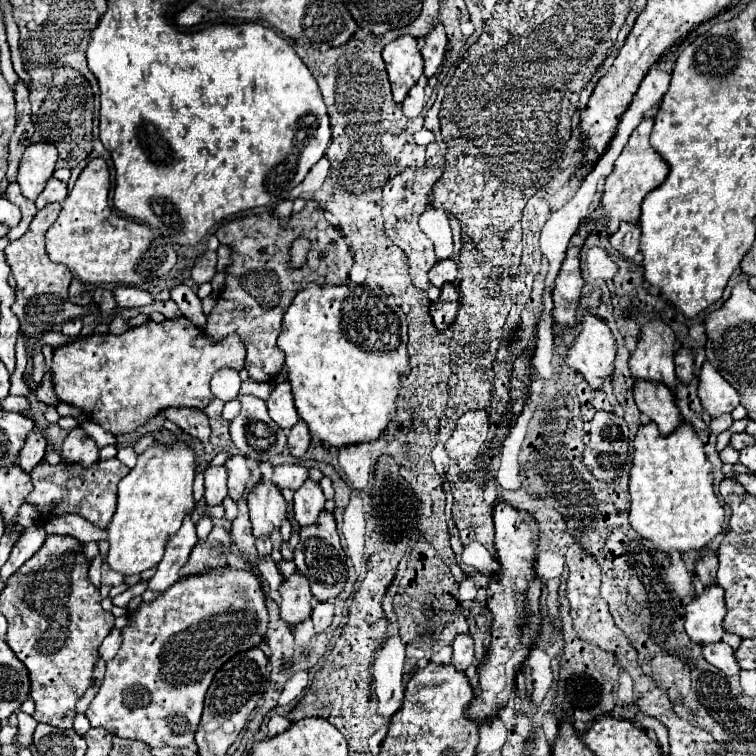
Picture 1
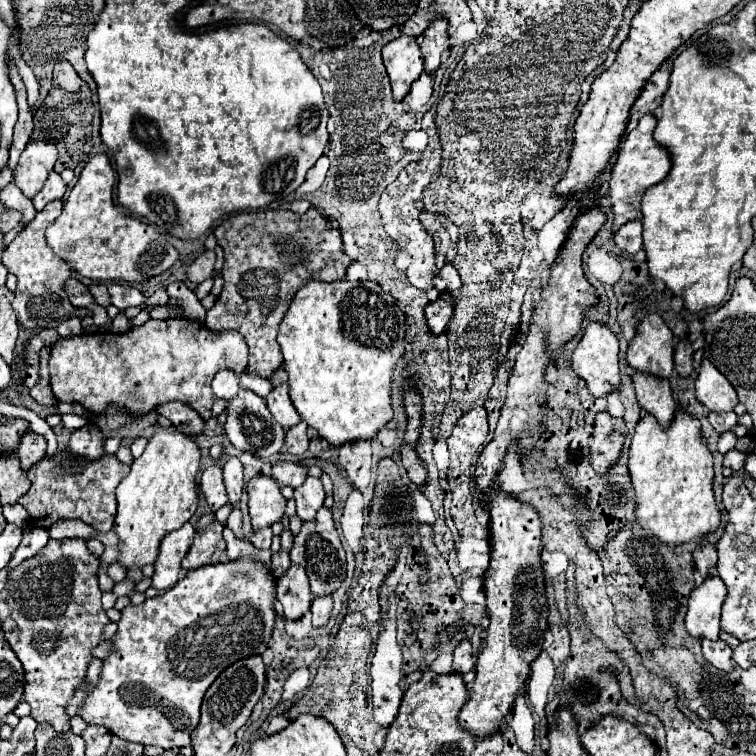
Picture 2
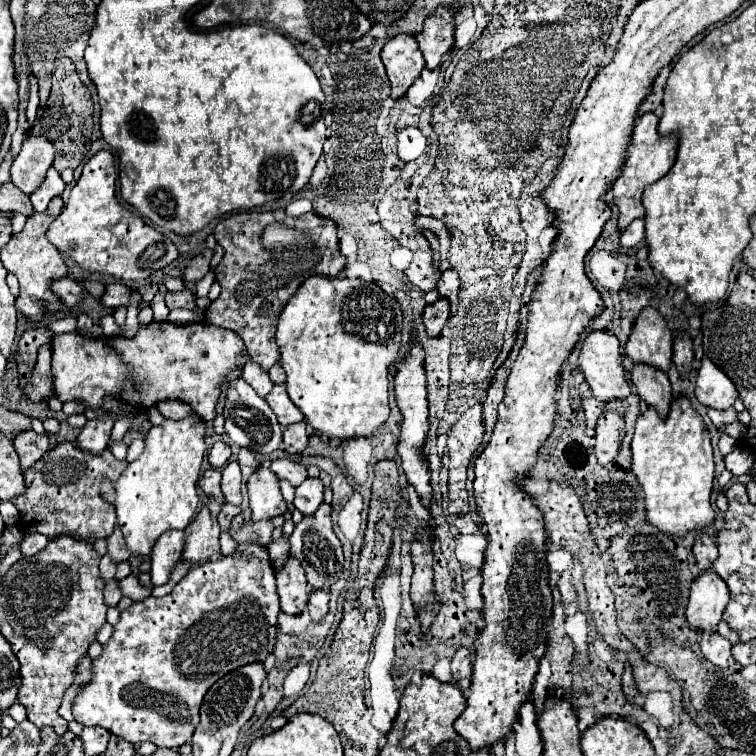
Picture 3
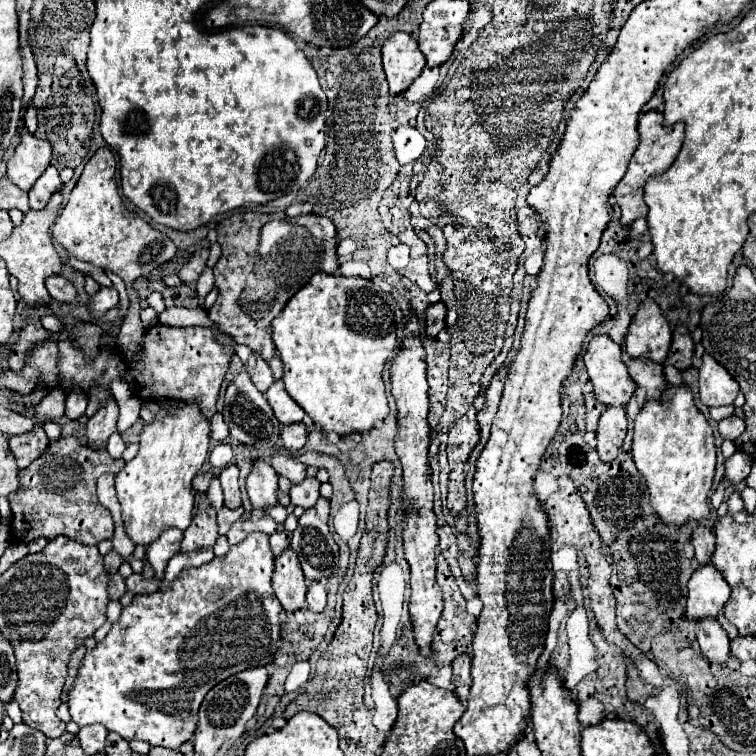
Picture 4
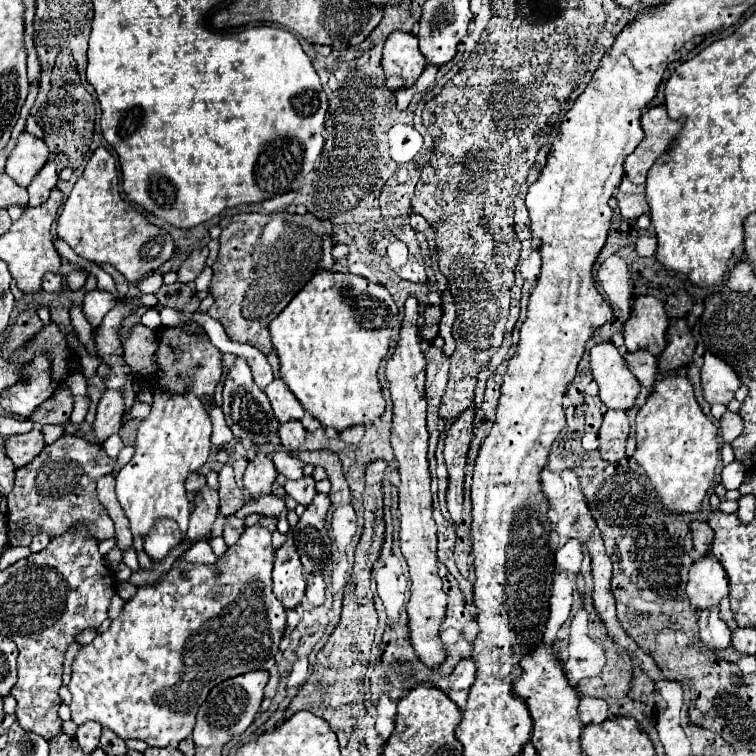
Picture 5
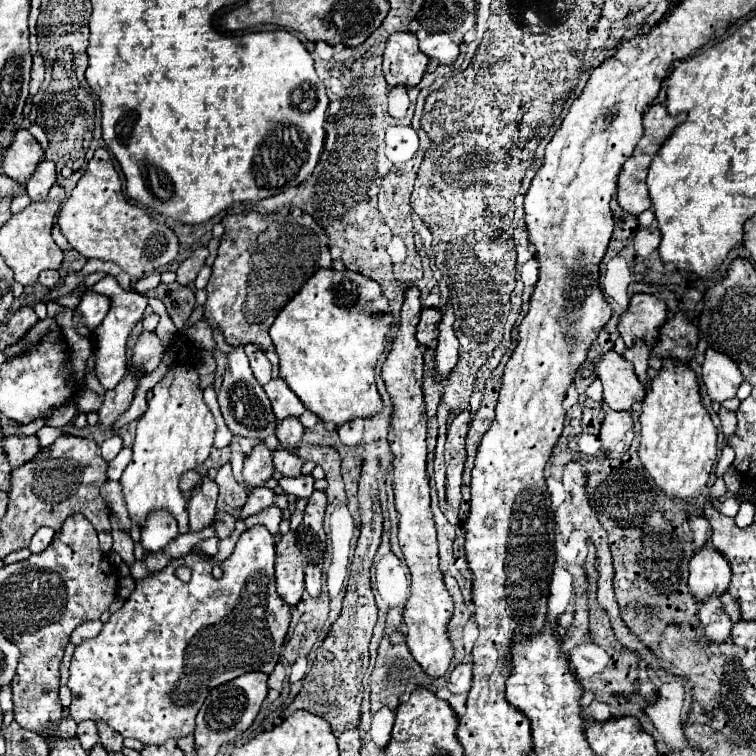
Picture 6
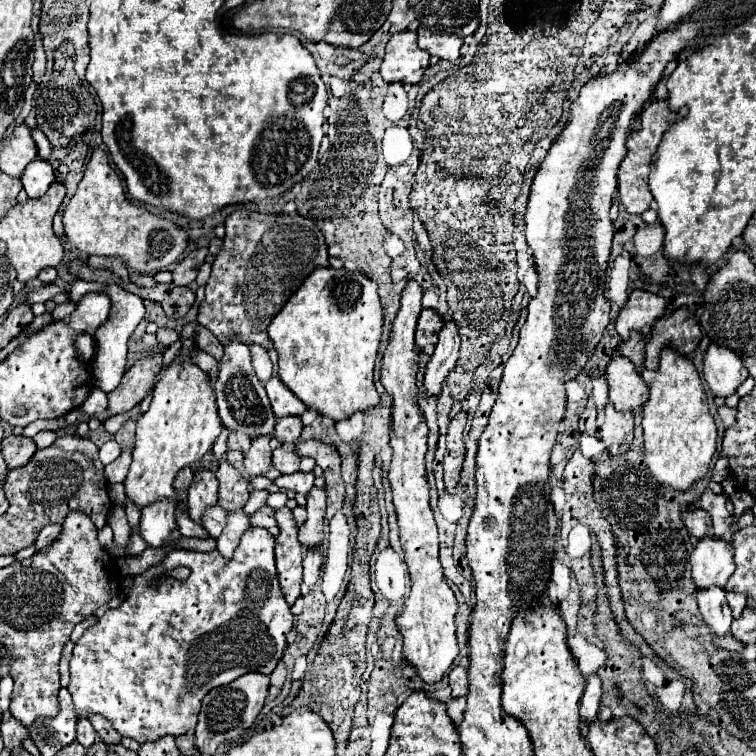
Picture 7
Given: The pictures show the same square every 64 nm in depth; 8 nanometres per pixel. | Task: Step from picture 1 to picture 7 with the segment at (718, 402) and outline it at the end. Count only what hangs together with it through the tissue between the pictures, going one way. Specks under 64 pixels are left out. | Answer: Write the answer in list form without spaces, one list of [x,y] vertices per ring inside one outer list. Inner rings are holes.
[[[710,344],[704,356],[704,378],[714,396],[726,398],[748,378],[748,370],[738,352]]]

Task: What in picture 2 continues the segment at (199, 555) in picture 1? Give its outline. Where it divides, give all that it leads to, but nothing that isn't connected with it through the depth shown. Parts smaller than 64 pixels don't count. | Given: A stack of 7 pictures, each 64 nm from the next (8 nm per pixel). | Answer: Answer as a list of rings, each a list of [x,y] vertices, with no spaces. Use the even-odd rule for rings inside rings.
[[[212,522],[202,532],[196,532],[196,540],[192,540],[192,548],[188,550],[188,556],[184,558],[182,568],[194,570],[206,564],[228,560],[222,530],[224,526],[220,522]]]

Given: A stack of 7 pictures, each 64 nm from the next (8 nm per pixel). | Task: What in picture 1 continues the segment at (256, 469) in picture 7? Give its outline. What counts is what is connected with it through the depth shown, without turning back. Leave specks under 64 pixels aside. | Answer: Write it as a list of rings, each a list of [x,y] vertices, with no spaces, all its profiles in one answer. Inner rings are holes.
[[[260,480],[248,494],[254,536],[270,536],[286,518],[286,500],[272,482]]]

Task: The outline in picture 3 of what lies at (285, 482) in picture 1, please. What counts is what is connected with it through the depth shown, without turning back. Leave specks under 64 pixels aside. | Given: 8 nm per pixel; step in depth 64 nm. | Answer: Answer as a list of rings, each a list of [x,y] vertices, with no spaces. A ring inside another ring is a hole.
[[[288,458],[272,460],[272,466],[270,466],[270,468],[276,472],[276,476],[278,476],[280,480],[288,480],[292,486],[302,484],[302,480],[308,478],[308,476],[306,476],[306,468],[304,468],[302,464],[298,464],[298,462],[288,460]]]

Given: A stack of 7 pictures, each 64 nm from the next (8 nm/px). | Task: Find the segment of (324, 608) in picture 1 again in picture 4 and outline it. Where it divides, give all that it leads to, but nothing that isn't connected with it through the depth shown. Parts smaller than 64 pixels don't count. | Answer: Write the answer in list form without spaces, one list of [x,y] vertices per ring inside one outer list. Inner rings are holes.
[[[310,582],[306,592],[306,602],[312,612],[322,612],[326,606],[326,586],[324,582]]]

